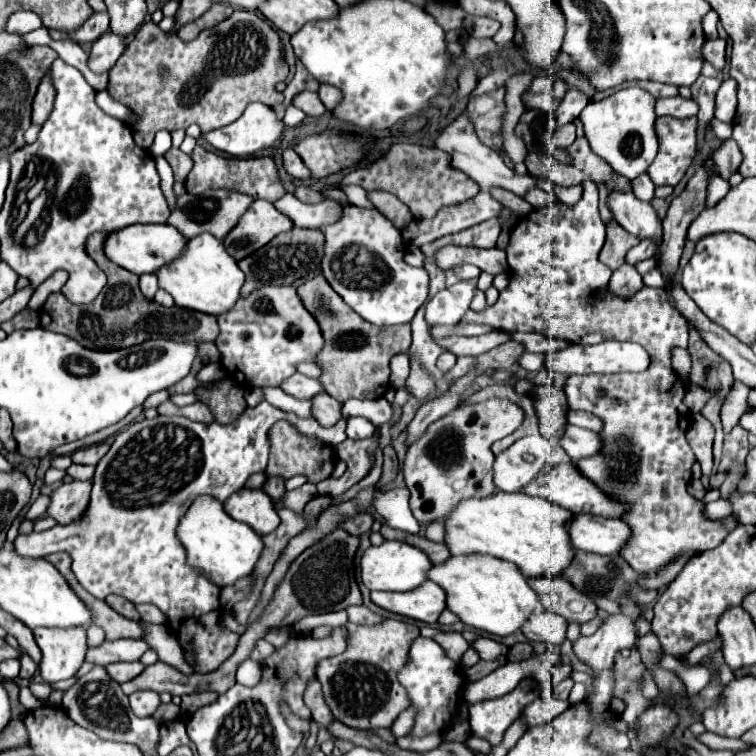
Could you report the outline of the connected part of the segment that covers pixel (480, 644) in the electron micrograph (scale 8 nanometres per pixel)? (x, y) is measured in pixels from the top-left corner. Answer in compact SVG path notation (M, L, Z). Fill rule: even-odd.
M480 636L478 640L474 640L470 646L480 654L482 660L506 658L506 652L508 652L508 648L504 644L498 644L498 642L494 642L490 638L484 638L484 636Z

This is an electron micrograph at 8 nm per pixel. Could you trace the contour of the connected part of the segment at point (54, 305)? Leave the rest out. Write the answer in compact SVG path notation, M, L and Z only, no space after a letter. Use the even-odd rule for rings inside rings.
M96 232L88 238L86 250L88 256L104 270L108 276L106 286L98 294L98 298L92 304L86 306L76 306L70 304L62 294L50 294L50 330L62 332L76 342L80 342L86 348L92 350L118 350L118 348L128 348L134 344L144 342L146 338L164 338L164 340L174 340L174 342L214 342L218 336L218 322L216 316L204 314L204 312L194 312L188 308L164 308L160 304L154 304L152 300L148 302L140 288L138 288L138 276L122 270L120 266L112 264L102 250L106 232Z

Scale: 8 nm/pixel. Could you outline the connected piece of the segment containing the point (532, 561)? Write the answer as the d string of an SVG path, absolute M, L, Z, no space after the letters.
M498 490L488 498L468 498L456 504L452 514L446 514L444 544L450 554L488 554L508 560L518 566L526 578L562 574L572 562L574 548L570 546L566 524L572 518L568 510L544 498L526 496L522 492L508 494Z

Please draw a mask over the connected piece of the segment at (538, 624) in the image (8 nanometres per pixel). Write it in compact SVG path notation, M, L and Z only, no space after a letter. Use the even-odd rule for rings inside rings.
M542 608L540 614L532 614L532 618L528 618L528 622L524 622L520 632L528 640L538 640L552 648L558 648L566 636L566 626L568 626L568 622L564 618L560 618L560 614L548 612Z

